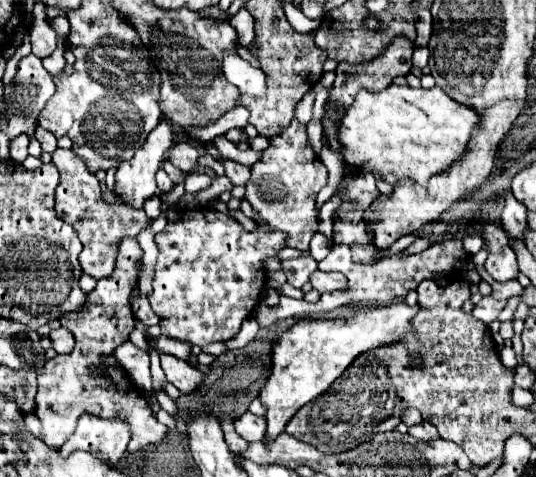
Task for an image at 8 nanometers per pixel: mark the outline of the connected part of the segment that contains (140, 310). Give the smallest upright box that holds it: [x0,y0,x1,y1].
[132,296,160,326]

